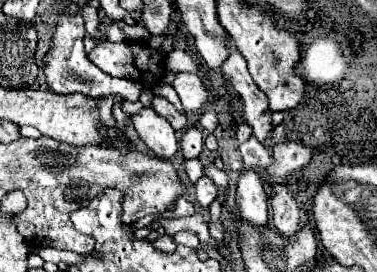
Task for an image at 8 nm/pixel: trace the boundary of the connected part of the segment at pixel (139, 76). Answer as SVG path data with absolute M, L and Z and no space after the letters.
M168 33L164 35L164 43L162 47L158 49L152 49L148 43L144 41L122 41L122 43L112 43L112 41L102 41L98 43L88 59L100 67L104 73L112 75L112 77L120 77L120 79L132 79L136 83L142 83L144 87L152 87L156 83L160 83L160 79L164 77L164 71L166 71L166 65L164 65L164 57L172 51L172 45L176 41L176 35L174 33Z

